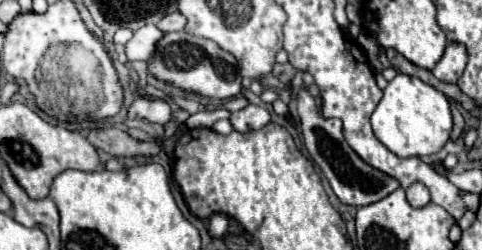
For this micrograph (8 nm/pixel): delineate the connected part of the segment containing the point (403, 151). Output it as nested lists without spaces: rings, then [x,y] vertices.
[[[398,73],[388,83],[370,121],[374,135],[398,157],[434,155],[446,145],[452,131],[452,113],[446,95],[436,91],[432,85],[426,85],[418,77],[404,73]]]

